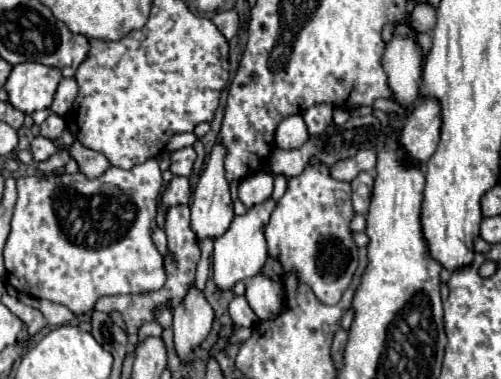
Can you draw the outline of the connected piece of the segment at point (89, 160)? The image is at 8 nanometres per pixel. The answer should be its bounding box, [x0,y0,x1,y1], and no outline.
[70,140,110,178]

